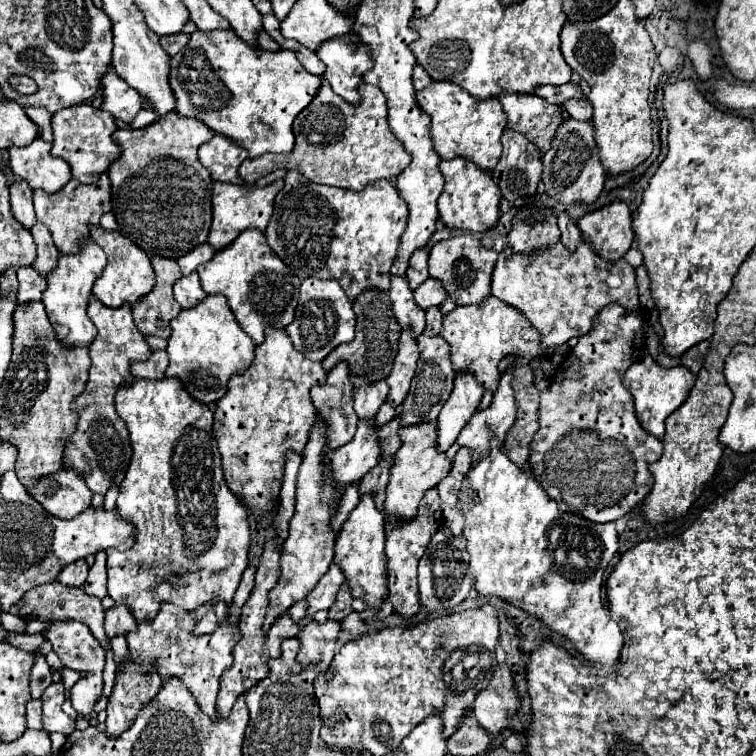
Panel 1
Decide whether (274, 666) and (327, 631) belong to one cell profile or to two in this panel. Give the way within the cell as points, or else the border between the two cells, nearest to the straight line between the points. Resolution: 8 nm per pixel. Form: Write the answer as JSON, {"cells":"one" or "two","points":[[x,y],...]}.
{"cells":"two","points":[[297,637],[301,641],[301,649],[298,653],[298,661],[302,664],[303,668]]}

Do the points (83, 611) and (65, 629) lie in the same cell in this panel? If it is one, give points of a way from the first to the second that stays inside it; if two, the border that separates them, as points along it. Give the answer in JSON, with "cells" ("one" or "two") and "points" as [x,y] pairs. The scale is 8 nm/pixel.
{"cells":"two","points":[[48,621],[52,619],[73,619],[82,622],[88,626],[88,629],[91,629],[93,636],[106,649]]}

